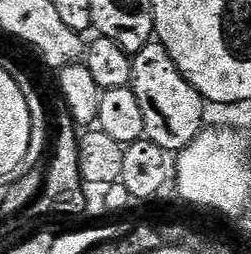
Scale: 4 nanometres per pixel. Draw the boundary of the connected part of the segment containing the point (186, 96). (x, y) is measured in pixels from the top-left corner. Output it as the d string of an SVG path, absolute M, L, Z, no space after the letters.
M143 45L139 54L135 55L134 76L132 85L143 99L158 113L160 121L166 125L166 130L178 141L178 144L193 142L197 134L201 134L206 120L207 99L184 73L179 59L174 58L162 46L150 47Z

